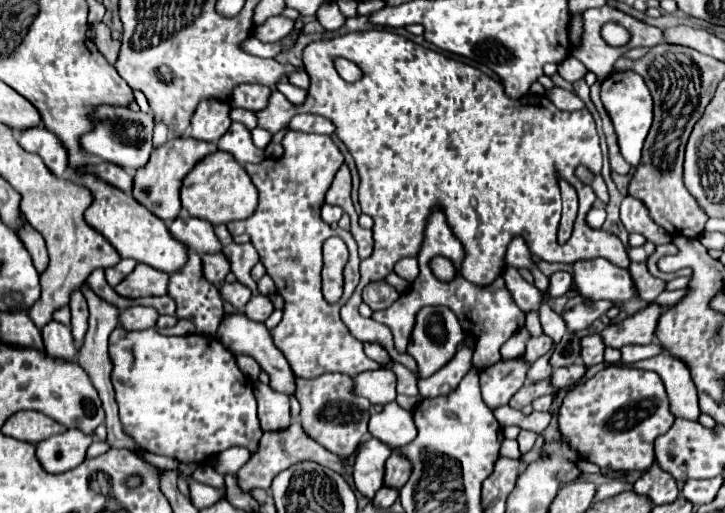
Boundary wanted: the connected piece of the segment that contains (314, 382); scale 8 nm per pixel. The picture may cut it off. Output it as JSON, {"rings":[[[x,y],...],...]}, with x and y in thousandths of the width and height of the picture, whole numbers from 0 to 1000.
{"rings":[[[444,729],[441,737],[419,741],[408,737],[408,776],[417,791],[414,823],[419,842],[441,862],[450,877],[477,897],[488,885],[494,862],[505,850],[505,830],[510,815],[510,784],[502,776],[491,776],[486,760],[486,737],[477,729]]]}

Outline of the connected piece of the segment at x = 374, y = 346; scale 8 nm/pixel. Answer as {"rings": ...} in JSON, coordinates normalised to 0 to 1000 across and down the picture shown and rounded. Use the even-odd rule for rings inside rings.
{"rings":[[[502,667],[502,686],[505,686],[505,694],[508,698],[513,698],[513,702],[519,702],[520,696],[526,696],[526,708],[534,710],[539,704],[535,686],[530,680],[530,674],[524,674],[521,667]]]}

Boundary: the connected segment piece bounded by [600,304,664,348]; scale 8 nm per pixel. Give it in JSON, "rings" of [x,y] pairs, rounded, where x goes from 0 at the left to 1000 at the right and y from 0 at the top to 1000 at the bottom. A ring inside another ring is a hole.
{"rings":[[[897,593],[874,616],[858,624],[855,632],[841,632],[828,647],[830,667],[841,678],[855,678],[863,671],[897,671],[902,659],[905,628],[913,608],[916,604],[910,596]]]}

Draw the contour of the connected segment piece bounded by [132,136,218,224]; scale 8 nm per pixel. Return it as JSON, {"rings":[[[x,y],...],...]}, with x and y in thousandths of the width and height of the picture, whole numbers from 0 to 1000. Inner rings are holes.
{"rings":[[[232,269],[232,277],[210,296],[210,308],[204,312],[204,324],[199,331],[188,335],[185,347],[185,386],[193,390],[212,421],[226,429],[229,437],[240,433],[248,417],[248,363],[254,343],[287,300],[295,300],[301,292],[292,277],[270,277],[268,269]]]}

